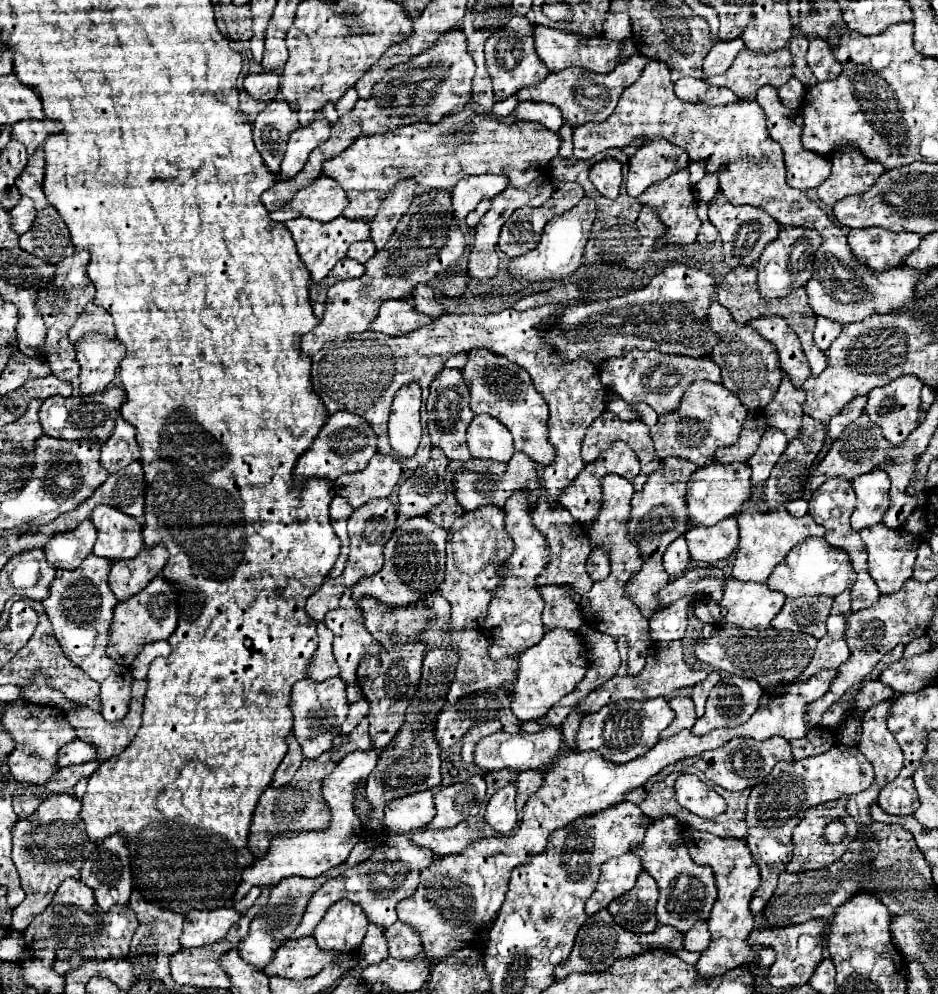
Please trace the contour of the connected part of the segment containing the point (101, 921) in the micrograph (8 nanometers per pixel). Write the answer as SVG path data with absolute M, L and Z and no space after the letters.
M68 878L56 890L52 904L32 920L22 936L28 948L52 948L56 952L56 964L52 964L52 968L56 968L58 974L66 974L84 960L102 962L126 958L136 930L138 920L128 906L116 906L110 910L110 914L106 914L100 910L92 890L86 884L76 878Z

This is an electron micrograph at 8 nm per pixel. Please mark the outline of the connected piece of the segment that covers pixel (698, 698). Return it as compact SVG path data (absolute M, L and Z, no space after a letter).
M710 672L702 682L698 682L692 690L692 700L696 704L696 714L698 718L704 714L704 702L708 698L708 692L714 688L714 684L720 682L720 674L718 672Z

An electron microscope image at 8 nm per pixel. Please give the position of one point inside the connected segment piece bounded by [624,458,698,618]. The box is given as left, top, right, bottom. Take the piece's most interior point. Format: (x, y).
(658, 516)

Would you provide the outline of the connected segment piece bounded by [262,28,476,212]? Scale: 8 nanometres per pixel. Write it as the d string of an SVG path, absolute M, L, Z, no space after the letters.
M460 28L452 34L444 34L436 42L436 46L422 52L420 56L390 68L386 76L374 86L370 100L358 100L346 116L338 118L338 122L332 124L330 140L316 148L316 152L312 152L308 164L302 168L300 174L296 174L292 180L278 180L270 190L262 194L264 206L270 212L274 212L276 208L284 208L284 204L288 204L288 200L292 200L292 196L300 188L304 188L306 184L310 184L310 180L322 174L324 160L338 156L354 142L354 138L362 134L382 134L394 130L396 126L412 122L440 122L444 116L462 110L472 100L474 72L476 64L466 50L466 36Z

